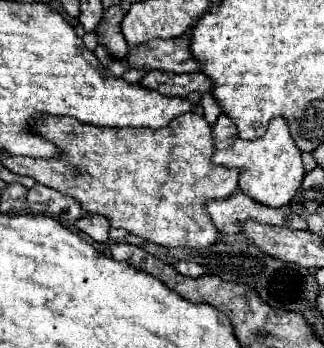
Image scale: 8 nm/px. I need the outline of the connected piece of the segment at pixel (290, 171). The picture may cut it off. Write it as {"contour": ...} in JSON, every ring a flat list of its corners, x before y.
{"contour":[[222,113,212,129,212,137,214,137,214,155,210,161,214,165,240,169,238,189,242,193,250,195,256,203,274,209,286,207,292,201,294,193,302,185,304,167,302,167,300,149,296,149,288,131,288,123,282,117,270,121,270,127,264,133,264,137,256,141,242,141,236,135,236,125]]}

